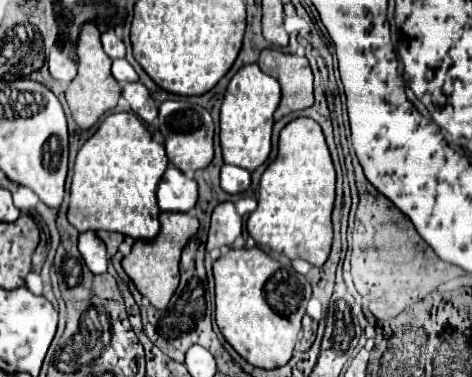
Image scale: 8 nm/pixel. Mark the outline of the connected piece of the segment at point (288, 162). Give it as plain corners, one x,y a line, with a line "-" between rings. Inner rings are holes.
297,117
289,121
279,135
279,151
273,163
265,169
259,185
259,205
247,219
247,231
256,244
265,253
279,259
285,265
291,265
295,271
305,274
305,264
321,267
331,251
333,227
331,227
331,209
335,199
335,169
333,161
321,131
321,125
309,117

